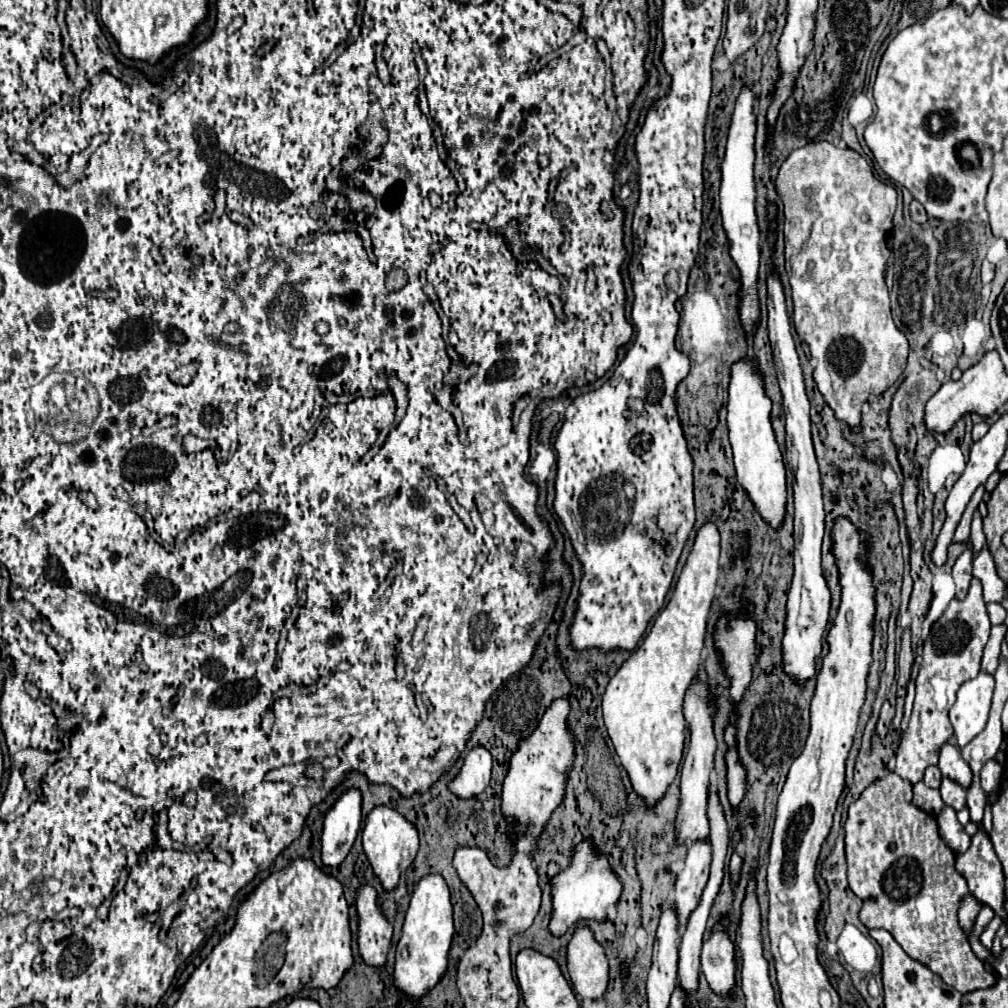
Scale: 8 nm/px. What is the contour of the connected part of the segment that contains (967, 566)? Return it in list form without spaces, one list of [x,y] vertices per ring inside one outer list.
[[[965,550],[957,558],[957,562],[953,566],[953,580],[955,580],[955,586],[957,586],[955,598],[957,600],[963,600],[967,596],[969,582],[971,582],[971,560],[973,560],[973,552],[971,550]]]

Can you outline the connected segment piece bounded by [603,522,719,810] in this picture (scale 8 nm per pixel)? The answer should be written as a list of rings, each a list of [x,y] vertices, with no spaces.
[[[709,522],[697,534],[695,546],[683,566],[683,572],[675,584],[669,604],[655,618],[653,628],[645,636],[643,644],[623,662],[617,674],[609,680],[607,690],[603,694],[603,718],[609,738],[615,746],[615,752],[623,768],[629,774],[635,794],[645,802],[649,810],[665,798],[667,788],[673,784],[679,772],[679,762],[683,756],[685,734],[687,734],[687,722],[683,720],[683,696],[687,694],[687,688],[691,686],[691,680],[695,680],[701,666],[701,648],[705,638],[709,606],[715,596],[717,578],[719,578],[719,532],[717,526]]]

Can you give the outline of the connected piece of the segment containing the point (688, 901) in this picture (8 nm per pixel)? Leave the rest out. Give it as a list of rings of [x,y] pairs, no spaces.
[[[709,840],[693,842],[687,850],[685,866],[677,876],[673,890],[675,912],[679,912],[679,932],[683,932],[691,912],[699,906],[699,896],[703,894],[703,888],[709,878],[709,866],[711,866]]]

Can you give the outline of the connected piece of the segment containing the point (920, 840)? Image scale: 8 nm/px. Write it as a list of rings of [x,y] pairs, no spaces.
[[[887,772],[883,778],[867,786],[859,800],[847,810],[845,822],[845,852],[847,852],[847,878],[849,888],[863,900],[859,920],[867,928],[887,930],[895,942],[917,962],[939,974],[945,984],[951,984],[957,992],[965,994],[979,988],[989,988],[995,978],[983,968],[983,962],[973,954],[969,940],[957,924],[957,906],[961,896],[969,894],[967,882],[955,870],[955,854],[941,840],[937,832],[935,816],[913,804],[913,786],[895,772]]]

